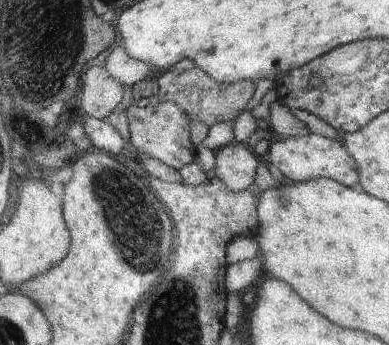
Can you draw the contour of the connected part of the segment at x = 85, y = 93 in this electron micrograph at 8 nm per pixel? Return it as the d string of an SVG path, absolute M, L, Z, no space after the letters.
M105 66L87 70L82 86L79 108L84 114L105 120L125 103L123 84Z

